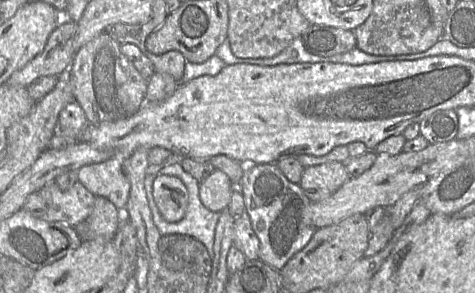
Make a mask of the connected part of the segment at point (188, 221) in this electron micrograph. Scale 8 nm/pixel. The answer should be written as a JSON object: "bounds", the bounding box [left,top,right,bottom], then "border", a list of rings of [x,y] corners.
{"bounds":[149,162,219,255],"border":[[[180,162],[166,165],[160,169],[160,174],[179,178],[188,190],[188,205],[185,216],[179,222],[170,223],[161,216],[154,201],[153,193],[149,208],[152,219],[162,236],[187,235],[202,242],[209,254],[214,255],[215,229],[219,219],[219,213],[207,209],[199,197],[200,183],[188,174]]]}

